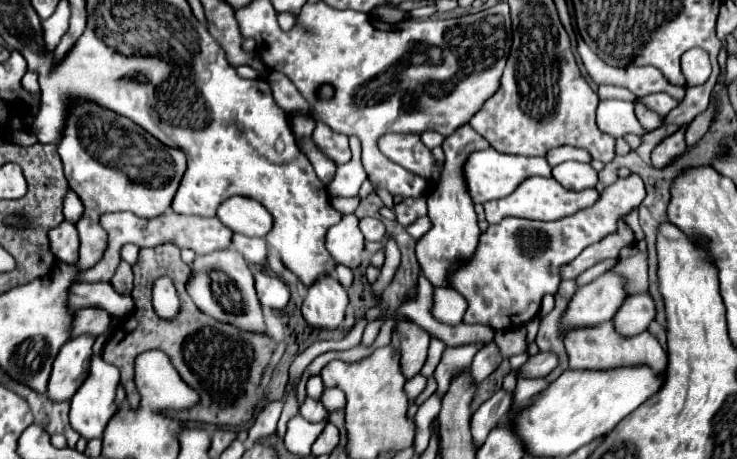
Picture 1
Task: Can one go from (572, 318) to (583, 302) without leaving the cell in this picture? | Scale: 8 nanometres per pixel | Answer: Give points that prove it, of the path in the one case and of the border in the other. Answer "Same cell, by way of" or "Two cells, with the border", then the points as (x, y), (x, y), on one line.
Same cell, by way of (575, 308)

